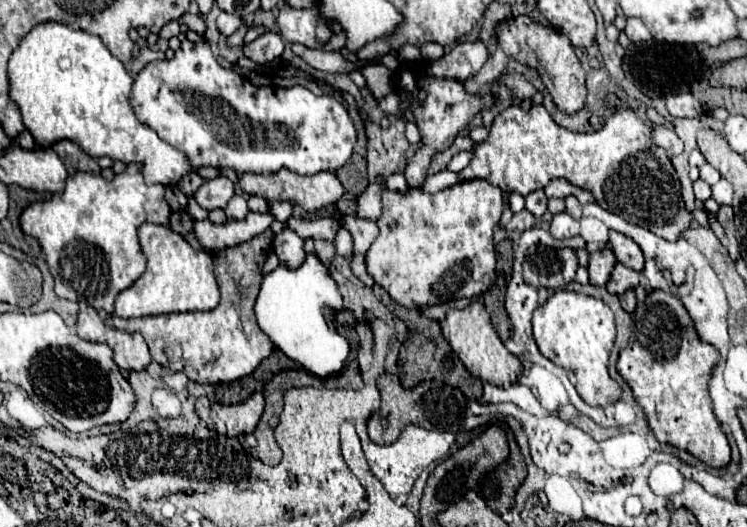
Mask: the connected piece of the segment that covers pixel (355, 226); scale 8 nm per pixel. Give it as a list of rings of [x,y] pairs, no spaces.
[[[345,215],[341,217],[341,227],[345,227],[353,241],[355,241],[355,251],[353,251],[353,273],[365,283],[368,287],[373,287],[375,282],[369,275],[367,275],[367,269],[365,269],[365,253],[367,249],[371,247],[371,243],[375,241],[375,237],[379,235],[379,227],[375,221],[367,221],[367,219],[359,219],[359,217],[353,217],[353,215]]]

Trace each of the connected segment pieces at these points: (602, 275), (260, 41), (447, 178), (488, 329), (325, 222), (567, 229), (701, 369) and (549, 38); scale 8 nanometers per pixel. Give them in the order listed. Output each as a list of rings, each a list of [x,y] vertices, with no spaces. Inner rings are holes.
[[[609,247],[591,253],[591,261],[589,261],[589,277],[593,285],[605,285],[611,277],[611,271],[615,267],[617,259],[613,255],[613,251]]]
[[[267,31],[267,33],[259,35],[255,41],[243,45],[245,57],[249,57],[251,61],[261,63],[261,65],[279,59],[281,53],[283,53],[283,49],[285,49],[283,39],[277,33],[271,33],[271,31]]]
[[[439,171],[439,173],[435,173],[435,175],[431,175],[431,177],[427,177],[425,179],[425,183],[419,187],[421,191],[425,191],[425,193],[437,193],[439,189],[445,189],[445,187],[451,187],[451,185],[455,185],[459,181],[459,173],[453,173],[453,171]]]
[[[473,301],[465,309],[451,309],[447,313],[447,319],[441,323],[443,335],[449,341],[451,349],[459,355],[467,371],[475,377],[479,377],[485,383],[497,385],[497,387],[511,387],[517,383],[517,377],[523,371],[521,361],[507,351],[507,347],[497,337],[497,331],[491,325],[491,317],[485,307],[478,301]]]
[[[289,217],[285,221],[285,225],[303,239],[313,237],[313,239],[333,241],[335,235],[337,235],[337,225],[333,225],[333,217],[321,217],[321,219],[313,219],[313,221],[303,221],[303,219]]]
[[[557,213],[557,215],[553,217],[553,221],[551,221],[549,233],[551,233],[555,239],[575,237],[575,235],[579,235],[579,221],[573,219],[569,213]]]
[[[653,291],[643,303],[637,305],[633,313],[633,333],[627,349],[619,353],[617,371],[633,389],[635,401],[643,407],[649,427],[653,429],[659,443],[667,443],[689,451],[693,457],[701,459],[709,467],[727,467],[731,463],[731,449],[721,423],[713,413],[713,403],[709,397],[711,371],[719,365],[721,355],[717,347],[703,343],[695,331],[693,319],[689,317],[683,303],[665,291]]]
[[[519,15],[515,19],[499,21],[495,25],[495,39],[507,57],[511,57],[527,67],[533,67],[541,75],[541,79],[543,79],[547,91],[551,93],[559,111],[571,115],[585,107],[585,95],[587,95],[585,71],[573,51],[571,41],[565,35],[557,33],[555,29],[533,23],[527,15]]]

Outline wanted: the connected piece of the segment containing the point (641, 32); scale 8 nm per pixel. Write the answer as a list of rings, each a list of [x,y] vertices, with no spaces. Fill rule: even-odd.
[[[629,17],[629,19],[627,19],[625,33],[627,33],[627,37],[629,37],[633,43],[639,43],[639,41],[649,41],[649,39],[651,39],[651,33],[649,33],[649,31],[647,31],[647,27],[643,25],[643,21],[633,19],[633,17]]]

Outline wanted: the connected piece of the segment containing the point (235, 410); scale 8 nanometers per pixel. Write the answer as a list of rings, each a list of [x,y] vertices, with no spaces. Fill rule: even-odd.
[[[253,393],[247,401],[235,406],[211,403],[207,397],[200,397],[195,403],[196,413],[206,422],[207,427],[219,435],[225,433],[230,438],[253,433],[261,419],[263,407],[263,393]]]

